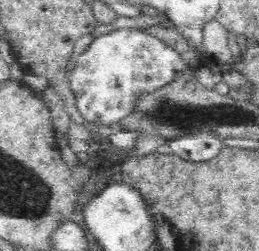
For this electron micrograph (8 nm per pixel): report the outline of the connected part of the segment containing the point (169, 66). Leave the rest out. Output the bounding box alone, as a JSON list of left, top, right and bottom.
[69,26,190,129]

